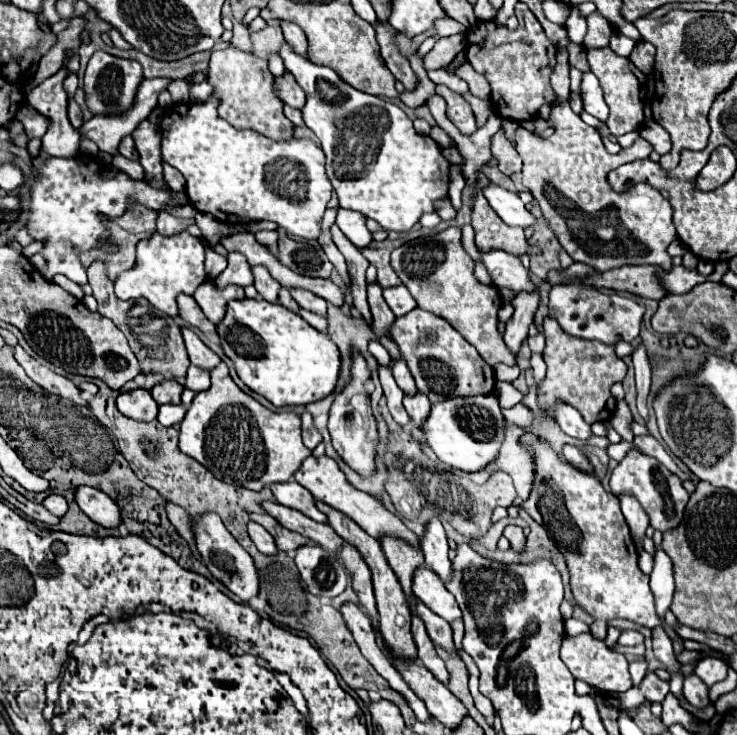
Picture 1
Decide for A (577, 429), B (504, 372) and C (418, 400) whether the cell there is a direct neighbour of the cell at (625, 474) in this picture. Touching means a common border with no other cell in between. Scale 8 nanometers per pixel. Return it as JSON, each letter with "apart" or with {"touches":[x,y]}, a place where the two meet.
{"A":"apart","B":"apart","C":"apart"}

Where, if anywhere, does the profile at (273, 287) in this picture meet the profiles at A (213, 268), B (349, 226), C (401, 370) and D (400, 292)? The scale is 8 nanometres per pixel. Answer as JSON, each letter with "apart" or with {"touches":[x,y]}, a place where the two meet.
{"A":"apart","B":"apart","C":"apart","D":"apart"}

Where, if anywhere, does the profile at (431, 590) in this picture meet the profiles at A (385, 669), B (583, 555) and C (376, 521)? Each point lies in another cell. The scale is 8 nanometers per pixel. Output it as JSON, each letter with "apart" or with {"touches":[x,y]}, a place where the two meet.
{"A":"apart","B":"apart","C":"apart"}

